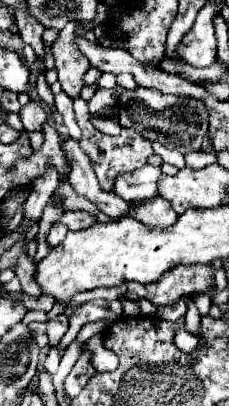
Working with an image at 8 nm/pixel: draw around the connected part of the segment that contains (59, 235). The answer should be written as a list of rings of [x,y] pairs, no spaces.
[[[63,223],[53,225],[53,229],[49,231],[49,237],[47,237],[47,241],[49,241],[49,249],[57,247],[57,245],[65,239],[65,235],[67,235],[67,227],[65,227]]]

